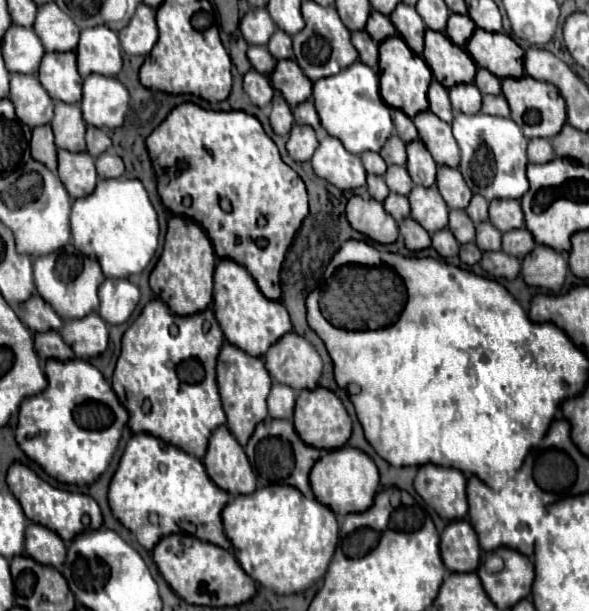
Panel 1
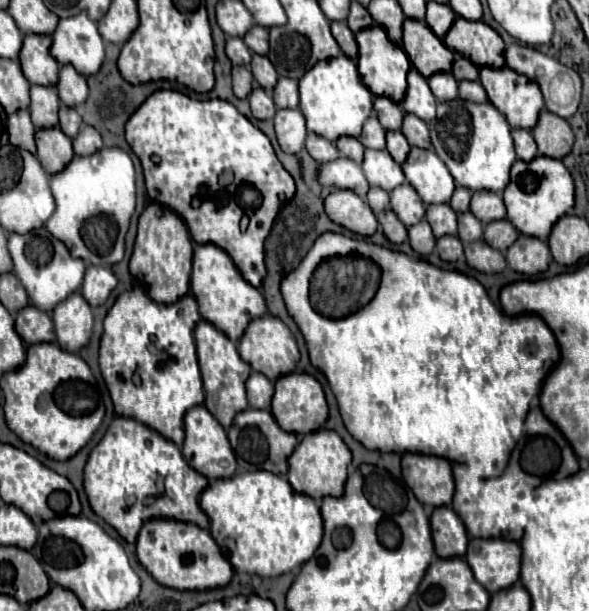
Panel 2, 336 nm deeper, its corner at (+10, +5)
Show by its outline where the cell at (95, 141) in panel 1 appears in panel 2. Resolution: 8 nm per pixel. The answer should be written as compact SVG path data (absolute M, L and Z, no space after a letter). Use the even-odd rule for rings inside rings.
M61 105L61 109L59 109L59 127L61 127L61 131L65 131L65 135L69 135L69 139L75 139L75 135L79 133L81 123L83 123L83 119L79 117L79 113L75 109Z

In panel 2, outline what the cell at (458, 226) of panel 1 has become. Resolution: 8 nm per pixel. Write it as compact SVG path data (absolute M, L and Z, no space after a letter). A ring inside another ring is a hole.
M429 205L425 219L429 221L435 237L457 235L457 213L445 205Z

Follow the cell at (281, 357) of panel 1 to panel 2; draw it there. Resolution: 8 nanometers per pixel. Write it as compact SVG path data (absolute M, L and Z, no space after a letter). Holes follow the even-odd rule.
M265 315L259 319L253 319L253 323L249 323L249 327L245 329L243 337L239 339L239 355L241 359L245 359L255 371L263 373L269 381L277 381L281 375L289 375L295 371L297 363L299 363L299 349L295 343L295 337L291 335L291 331L285 327L285 323L281 323L281 319L273 317L273 315Z

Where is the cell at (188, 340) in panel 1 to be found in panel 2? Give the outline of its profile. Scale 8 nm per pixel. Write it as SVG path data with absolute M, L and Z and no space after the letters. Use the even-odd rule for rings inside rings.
M135 287L117 297L105 317L99 365L111 393L115 413L155 429L177 447L183 445L185 413L205 401L195 353L195 325L201 319L193 295L171 305L159 305Z

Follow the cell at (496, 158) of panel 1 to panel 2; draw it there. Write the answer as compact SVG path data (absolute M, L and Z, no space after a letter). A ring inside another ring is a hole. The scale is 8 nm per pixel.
M453 99L447 103L437 103L437 117L429 123L431 129L431 143L435 153L441 157L441 161L447 165L449 173L453 175L455 183L461 187L467 187L471 191L497 191L503 193L503 189L509 183L509 171L515 163L515 145L511 137L511 127L491 103L469 103L463 99Z

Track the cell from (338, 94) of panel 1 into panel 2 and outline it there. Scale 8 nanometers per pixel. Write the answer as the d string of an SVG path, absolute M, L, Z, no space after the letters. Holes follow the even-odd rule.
M345 55L321 61L307 71L299 81L299 93L299 109L305 115L307 129L329 141L337 141L341 135L359 137L365 119L373 111L373 93L361 83L355 63Z

